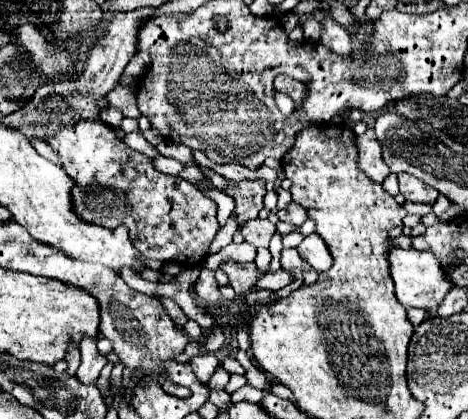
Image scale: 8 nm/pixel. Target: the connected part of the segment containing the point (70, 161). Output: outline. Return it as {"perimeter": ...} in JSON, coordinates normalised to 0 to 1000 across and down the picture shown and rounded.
{"perimeter":[[[173,286],[156,305],[135,305],[113,329],[100,334],[113,358],[126,363],[126,382],[139,411],[160,430],[152,453],[160,506],[182,530],[203,530],[224,544],[246,544],[254,535],[276,544],[276,563],[288,592],[323,621],[344,625],[382,625],[391,635],[421,635],[447,601],[468,535],[464,535],[464,487],[438,468],[421,444],[391,425],[370,425],[340,411],[327,396],[327,382],[293,358],[280,358],[259,329],[246,325],[246,310],[220,291]]]}

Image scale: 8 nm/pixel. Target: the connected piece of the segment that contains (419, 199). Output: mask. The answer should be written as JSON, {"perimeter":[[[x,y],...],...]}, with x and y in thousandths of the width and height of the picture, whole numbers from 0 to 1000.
{"perimeter":[[[853,415],[853,453],[865,468],[865,477],[887,487],[925,487],[934,477],[934,453],[921,444],[908,444],[895,425],[882,425],[878,415]]]}

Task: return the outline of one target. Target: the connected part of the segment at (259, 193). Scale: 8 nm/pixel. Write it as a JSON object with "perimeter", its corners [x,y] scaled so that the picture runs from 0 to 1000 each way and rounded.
{"perimeter":[[[506,434],[498,449],[481,453],[502,473],[502,506],[511,535],[519,535],[532,520],[549,520],[553,501],[562,496],[562,468],[566,468],[566,434]]]}

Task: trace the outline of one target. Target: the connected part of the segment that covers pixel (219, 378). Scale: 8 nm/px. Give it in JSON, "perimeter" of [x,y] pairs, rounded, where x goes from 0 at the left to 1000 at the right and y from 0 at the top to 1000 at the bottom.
{"perimeter":[[[472,874],[464,878],[464,888],[451,897],[451,907],[447,907],[447,926],[455,921],[459,931],[472,931],[481,916],[489,912],[489,888],[485,883],[476,883]]]}

